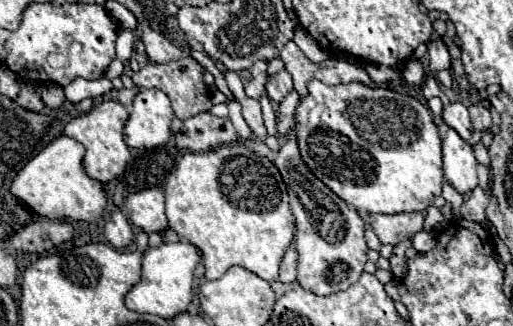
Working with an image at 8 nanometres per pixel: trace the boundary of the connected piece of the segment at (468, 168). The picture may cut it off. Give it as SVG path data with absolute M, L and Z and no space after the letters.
M453 129L447 131L443 141L443 173L445 181L455 187L457 193L467 195L477 187L477 161L473 149Z

